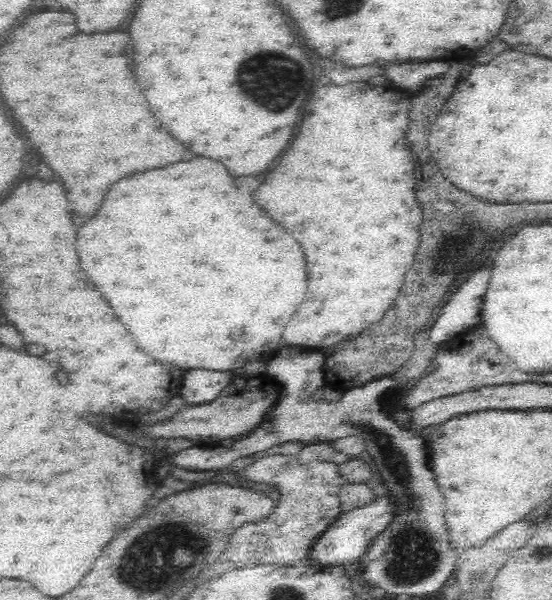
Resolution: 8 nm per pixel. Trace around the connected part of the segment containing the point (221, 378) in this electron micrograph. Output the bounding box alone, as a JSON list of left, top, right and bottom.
[182,369,250,404]

